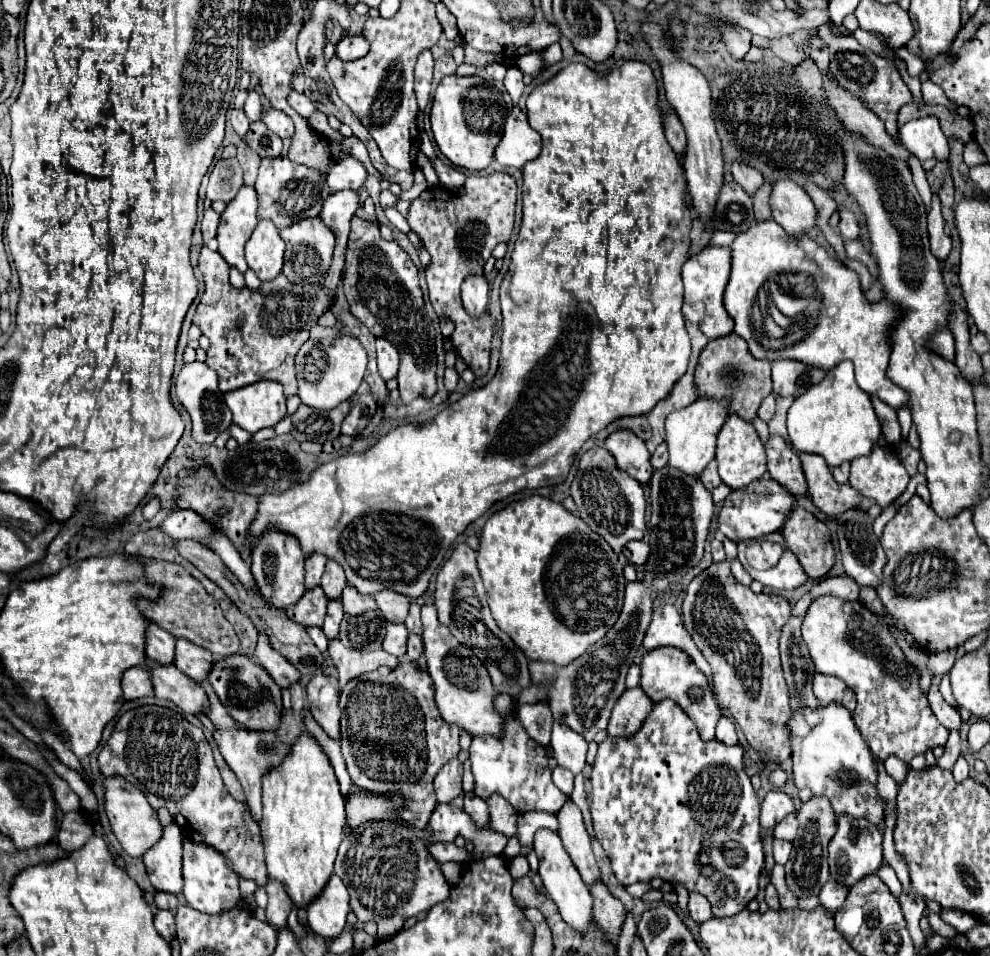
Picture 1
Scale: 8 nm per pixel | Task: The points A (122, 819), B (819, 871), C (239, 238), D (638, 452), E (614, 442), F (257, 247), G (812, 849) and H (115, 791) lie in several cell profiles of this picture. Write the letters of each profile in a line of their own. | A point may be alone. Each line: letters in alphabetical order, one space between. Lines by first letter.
A H
B G
C
D E
F

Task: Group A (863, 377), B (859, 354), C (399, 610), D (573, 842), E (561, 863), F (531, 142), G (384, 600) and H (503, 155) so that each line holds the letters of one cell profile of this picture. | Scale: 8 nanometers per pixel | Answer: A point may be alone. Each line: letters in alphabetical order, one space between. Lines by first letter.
A B
C G
D
E
F H

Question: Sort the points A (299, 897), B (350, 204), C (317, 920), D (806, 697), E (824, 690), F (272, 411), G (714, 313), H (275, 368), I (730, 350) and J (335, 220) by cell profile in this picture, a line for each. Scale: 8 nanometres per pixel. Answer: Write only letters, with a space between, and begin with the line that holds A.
A
B J
C
D
E
F
G
H
I

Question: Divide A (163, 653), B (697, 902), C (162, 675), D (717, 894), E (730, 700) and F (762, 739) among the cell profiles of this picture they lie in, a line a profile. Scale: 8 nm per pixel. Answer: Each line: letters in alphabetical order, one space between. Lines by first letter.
A
B
C
D
E F

